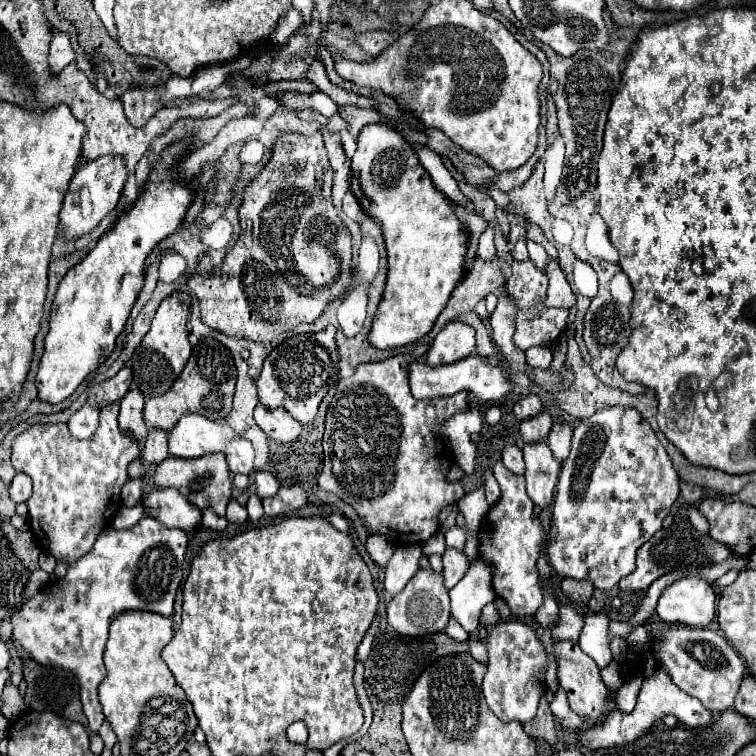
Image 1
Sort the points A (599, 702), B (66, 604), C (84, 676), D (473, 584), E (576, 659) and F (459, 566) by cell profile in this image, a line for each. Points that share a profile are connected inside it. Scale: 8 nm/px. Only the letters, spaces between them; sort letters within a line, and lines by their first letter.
A E
B C
D
F

